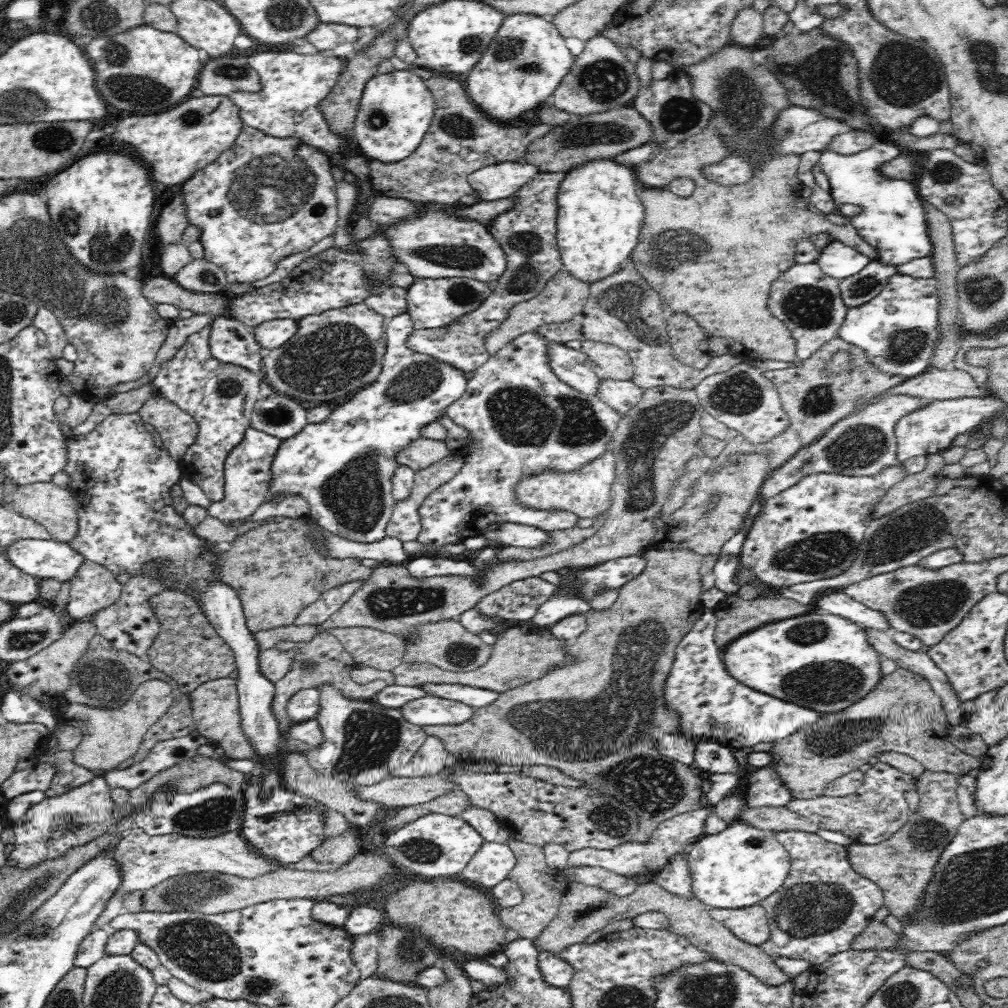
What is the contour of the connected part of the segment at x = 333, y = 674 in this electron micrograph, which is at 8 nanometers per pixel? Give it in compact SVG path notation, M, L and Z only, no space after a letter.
M328 632L316 635L307 643L304 641L278 641L275 647L280 650L298 649L298 654L294 656L290 671L284 678L274 683L272 713L278 719L282 735L284 735L284 730L288 730L293 725L292 719L287 715L286 710L288 699L299 690L307 689L308 687L318 688L322 683L330 683L330 685L338 687L342 691L342 695L351 699L371 700L375 694L378 694L387 685L384 680L371 681L365 685L354 682L350 677L350 672L357 668L358 665L353 661L352 655L342 646L342 643L334 635L328 634Z

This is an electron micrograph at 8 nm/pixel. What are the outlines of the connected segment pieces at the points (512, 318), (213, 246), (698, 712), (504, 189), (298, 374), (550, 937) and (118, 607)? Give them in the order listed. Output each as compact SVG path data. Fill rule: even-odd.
M562 270L554 275L552 280L546 283L546 286L540 291L540 294L512 306L504 322L486 334L484 345L490 354L496 354L501 348L504 348L512 339L524 333L529 333L540 326L552 323L563 323L569 321L575 314L583 310L587 298L590 294L590 284L574 278L568 271Z
M244 127L230 148L181 186L188 224L196 225L201 232L202 258L220 266L229 284L248 284L272 274L283 258L306 252L322 238L334 234L339 217L336 181L330 173L334 160L299 138L276 138Z
M706 610L676 648L674 662L664 684L664 704L680 713L679 733L693 740L703 736L736 750L760 742L779 743L821 717L816 710L774 698L734 679L726 671L722 651L714 640L716 622L713 611Z
M506 161L475 170L468 175L468 183L479 195L477 200L493 201L514 196L521 186L528 184L538 173L540 173L540 169L536 165L521 161Z
M356 303L304 316L297 321L298 330L286 344L264 354L262 358L264 368L261 374L274 392L278 390L292 400L330 402L340 398L340 402L344 402L346 398L350 399L350 396L361 392L364 386L374 382L382 372L381 363L387 346L384 332L386 321L387 318L372 311L366 303Z
M651 881L639 884L636 892L628 896L615 898L597 887L585 886L578 882L568 884L568 891L564 893L558 908L557 916L536 939L532 940L539 953L552 952L559 955L562 950L574 944L582 944L588 936L602 931L607 926L625 919L632 919L646 912L660 911L668 917L669 929L675 934L684 936L699 950L704 950L712 958L726 964L734 964L748 970L766 985L776 986L790 981L792 978L772 960L772 957L760 949L760 945L750 945L740 941L728 927L712 918L710 908L694 898L681 898L677 894L667 892L662 886Z
M154 573L134 575L123 584L120 598L114 604L102 610L97 610L93 615L88 616L87 620L94 624L97 633L100 633L112 643L114 650L126 651L137 657L146 657L147 648L153 643L161 630L160 621L154 615L154 609L150 605L150 598L162 591L166 591L166 585Z

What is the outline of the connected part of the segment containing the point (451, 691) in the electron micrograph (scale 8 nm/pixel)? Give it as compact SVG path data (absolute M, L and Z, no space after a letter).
M425 682L419 684L419 687L432 696L461 702L475 708L488 706L500 696L500 693L493 690L459 684Z

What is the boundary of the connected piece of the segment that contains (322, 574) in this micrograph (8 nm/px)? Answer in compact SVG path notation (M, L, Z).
M302 516L294 519L290 517L276 517L275 519L266 521L266 524L262 524L258 528L248 530L248 532L236 538L234 542L227 545L225 549L221 550L218 556L214 556L216 557L216 560L214 561L218 561L219 563L219 578L221 579L221 582L227 584L230 588L233 588L237 592L246 616L246 625L248 625L248 629L250 629L253 633L260 632L260 630L272 630L273 628L278 628L280 626L290 626L295 622L299 612L304 610L307 606L310 606L311 603L316 602L324 591L336 588L337 586L346 584L347 582L368 580L372 569L364 566L364 564L361 564L360 559L352 557L334 558L333 556L327 556L327 554L325 554L323 544L321 544L320 541L316 541L316 537L312 537L312 534L318 530L319 523L310 516Z

